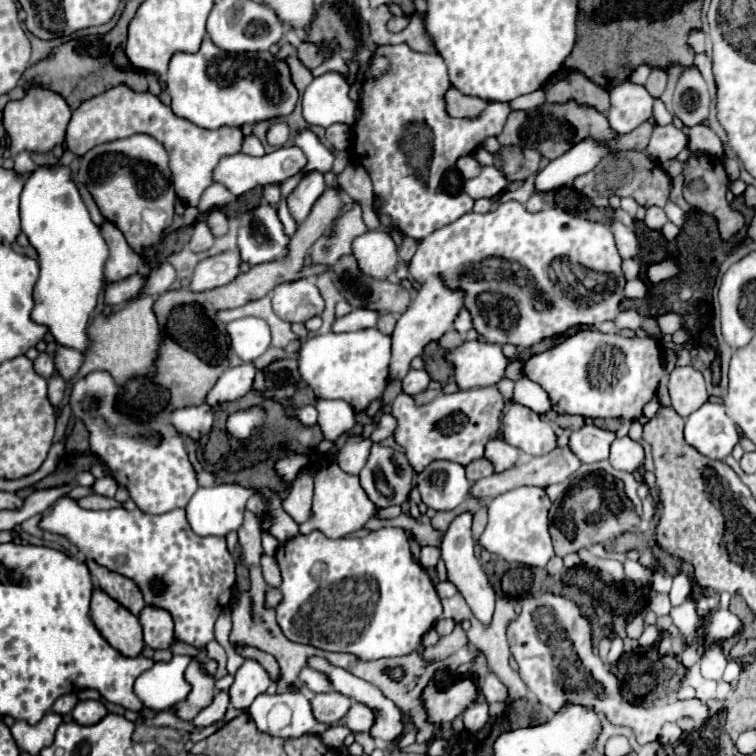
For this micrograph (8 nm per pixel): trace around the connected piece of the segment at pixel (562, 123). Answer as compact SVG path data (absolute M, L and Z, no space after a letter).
M568 100L564 104L542 104L540 108L530 110L530 112L510 112L504 130L500 132L500 136L496 136L496 140L500 142L500 146L514 144L514 146L522 146L522 148L534 148L544 158L554 160L586 138L606 144L612 152L614 150L616 152L618 150L646 150L650 134L652 134L652 124L644 122L636 130L620 136L618 132L614 132L610 128L606 114L598 112L594 106L584 106L584 104L578 104L576 100Z

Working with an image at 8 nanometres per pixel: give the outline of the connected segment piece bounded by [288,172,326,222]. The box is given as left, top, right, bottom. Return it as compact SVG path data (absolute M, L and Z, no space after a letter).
M310 172L300 180L296 190L288 196L288 208L296 222L302 222L310 214L314 202L322 196L324 190L326 186L322 172Z

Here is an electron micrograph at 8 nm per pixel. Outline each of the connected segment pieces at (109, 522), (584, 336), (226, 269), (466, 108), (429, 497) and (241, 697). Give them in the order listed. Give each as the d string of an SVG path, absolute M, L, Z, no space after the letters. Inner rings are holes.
M60 498L50 510L42 514L38 526L42 530L68 538L72 544L78 546L78 550L88 560L94 560L96 564L108 568L110 572L130 578L136 584L136 588L142 592L146 606L170 612L174 620L176 640L182 640L198 648L214 640L214 622L220 616L220 612L228 606L234 594L236 560L228 550L226 538L222 536L200 538L198 534L194 534L194 530L188 526L188 518L184 510L172 510L160 516L146 514L138 508L124 510L122 506L114 510L86 510L78 506L74 498Z
M580 330L564 338L550 350L536 354L524 362L524 376L540 384L548 392L554 412L580 414L584 418L622 418L624 428L642 416L642 406L654 398L660 378L664 374L660 364L660 348L654 338L624 338L618 334L602 334L598 330ZM626 340L626 346L620 344ZM604 344L604 368L590 368L588 362L596 360L596 350Z
M238 250L210 256L196 266L196 270L192 274L192 284L188 290L206 292L206 290L212 290L212 288L218 288L218 286L232 282L238 274L240 274Z
M456 88L448 90L448 114L468 114L468 112L480 112L484 108L484 100L474 96L464 96Z
M436 460L414 476L414 484L422 502L434 510L452 510L468 494L470 482L466 480L464 466L458 462Z
M246 658L246 662L236 672L236 680L228 690L230 702L238 710L248 710L256 696L264 694L270 686L268 672L258 664L258 660Z

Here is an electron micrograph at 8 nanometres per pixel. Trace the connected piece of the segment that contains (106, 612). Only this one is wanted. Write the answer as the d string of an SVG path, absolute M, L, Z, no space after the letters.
M98 586L92 592L90 612L100 634L110 642L110 646L120 650L120 654L134 658L142 652L144 642L138 616L134 616Z

